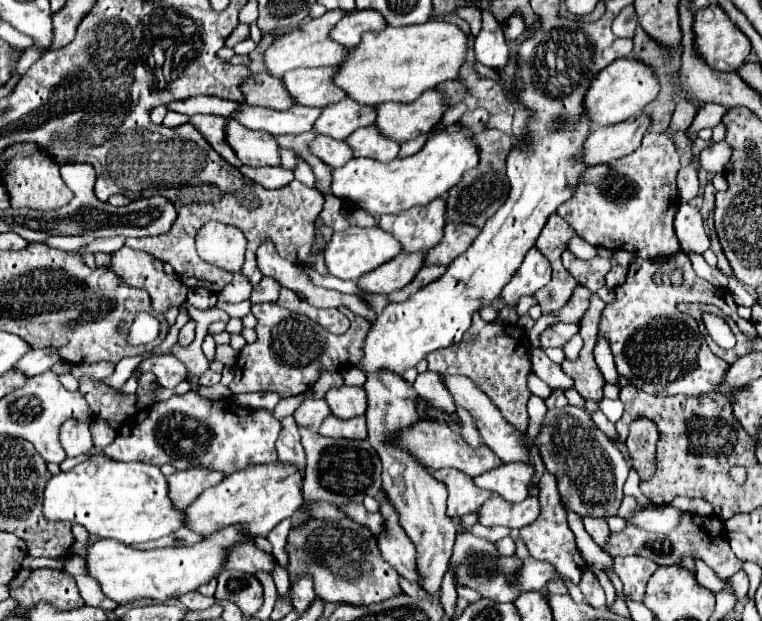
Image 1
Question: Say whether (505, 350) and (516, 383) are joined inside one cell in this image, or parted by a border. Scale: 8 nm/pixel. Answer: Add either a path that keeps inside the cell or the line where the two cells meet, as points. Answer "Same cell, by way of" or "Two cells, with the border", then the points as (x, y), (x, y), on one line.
Same cell, by way of (505, 371)

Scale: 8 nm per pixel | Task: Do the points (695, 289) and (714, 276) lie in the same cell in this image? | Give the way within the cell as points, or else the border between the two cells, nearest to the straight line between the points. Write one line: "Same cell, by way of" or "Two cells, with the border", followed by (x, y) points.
Two cells, with the border (685, 251), (692, 263), (694, 272), (700, 278), (707, 280), (714, 286), (727, 287)

